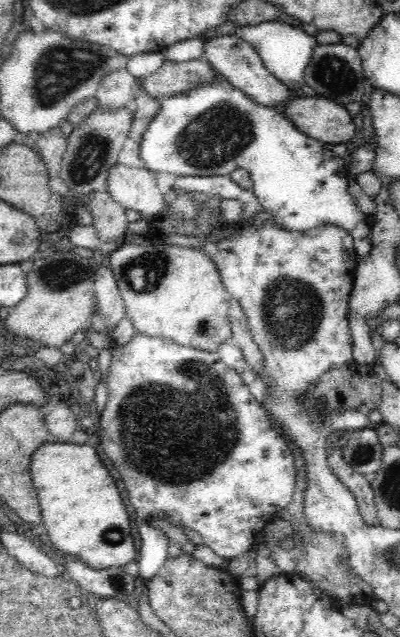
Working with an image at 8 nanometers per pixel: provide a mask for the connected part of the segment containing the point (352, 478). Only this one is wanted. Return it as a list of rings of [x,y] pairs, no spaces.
[[[338,446],[327,453],[327,462],[334,475],[354,494],[359,514],[364,522],[371,526],[379,525],[370,477],[354,471],[354,468],[346,463],[344,456],[342,456],[342,448]]]

